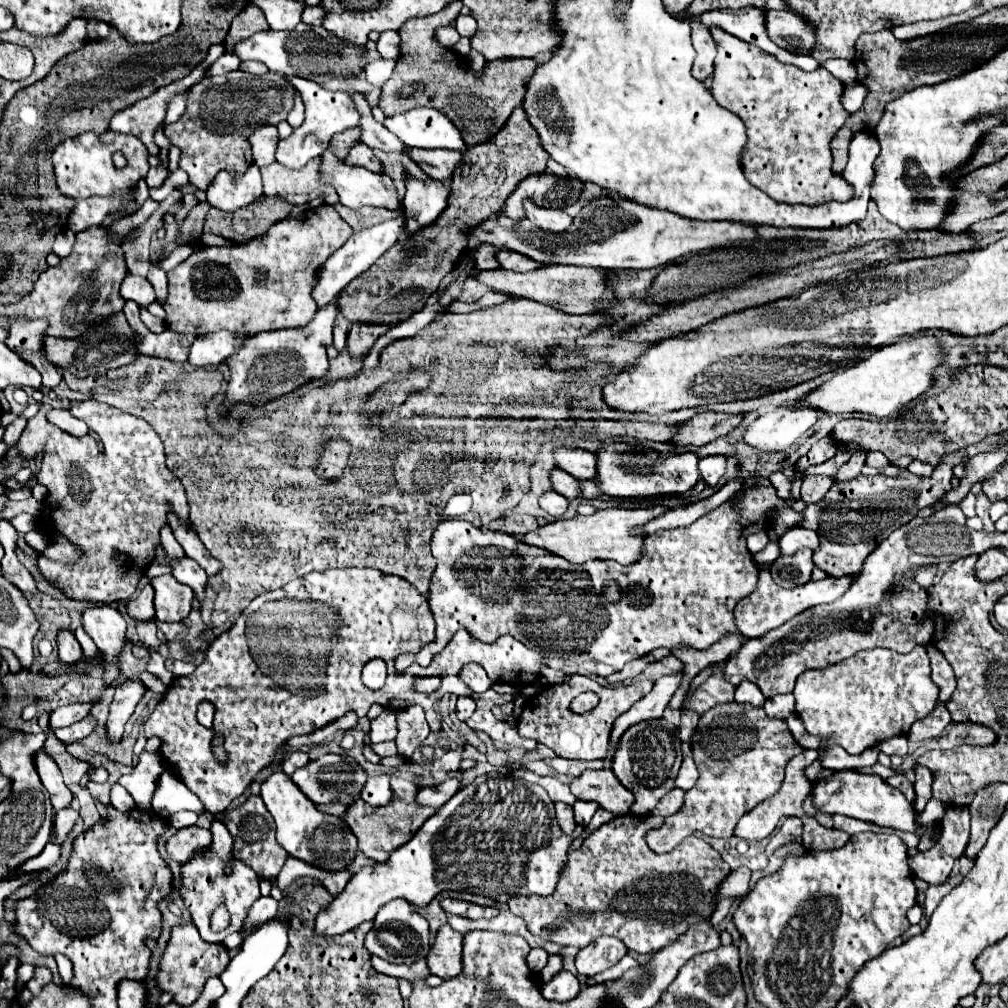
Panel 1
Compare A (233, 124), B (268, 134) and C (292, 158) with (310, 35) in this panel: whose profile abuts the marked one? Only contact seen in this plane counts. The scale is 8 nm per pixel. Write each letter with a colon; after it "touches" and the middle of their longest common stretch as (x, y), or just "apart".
A: touches (277, 72)
B: apart
C: touches (303, 78)

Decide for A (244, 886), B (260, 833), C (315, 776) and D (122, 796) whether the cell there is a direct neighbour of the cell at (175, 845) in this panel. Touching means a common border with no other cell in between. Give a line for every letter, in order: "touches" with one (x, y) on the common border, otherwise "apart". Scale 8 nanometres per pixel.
A: touches (202, 850)
B: apart
C: apart
D: apart

